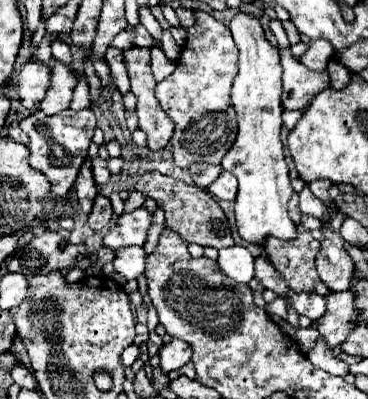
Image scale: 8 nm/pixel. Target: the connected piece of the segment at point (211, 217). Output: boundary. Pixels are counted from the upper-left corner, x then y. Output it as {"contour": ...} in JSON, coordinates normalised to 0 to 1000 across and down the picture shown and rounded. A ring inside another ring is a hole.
{"contour":[[[399,431],[372,446],[367,476],[378,476],[394,491],[421,496],[421,506],[448,526],[448,561],[486,576],[508,607],[530,607],[546,617],[579,617],[590,627],[639,612],[606,526],[579,501],[579,491],[557,481],[552,471],[514,466],[470,441],[443,441],[438,431]]]}

